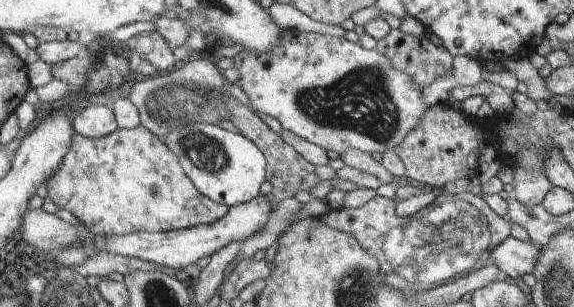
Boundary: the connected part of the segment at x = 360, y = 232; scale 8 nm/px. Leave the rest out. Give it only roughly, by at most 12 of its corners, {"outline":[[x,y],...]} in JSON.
{"outline":[[467,192],[400,217],[375,196],[315,217],[394,272],[388,287],[452,283],[509,237]]}

